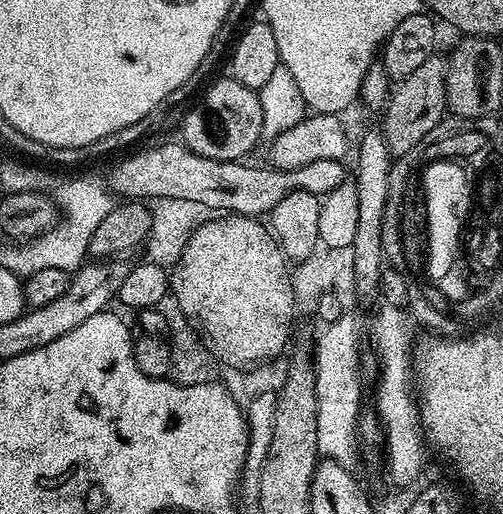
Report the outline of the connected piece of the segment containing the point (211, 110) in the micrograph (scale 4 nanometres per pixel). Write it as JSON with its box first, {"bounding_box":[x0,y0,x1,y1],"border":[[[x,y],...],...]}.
{"bounding_box":[183,76,264,162],"border":[[[225,76],[220,78],[204,94],[204,107],[201,110],[192,110],[184,118],[183,145],[189,146],[198,156],[206,156],[210,160],[226,160],[227,162],[239,162],[247,159],[247,154],[256,146],[256,141],[261,141],[264,133],[264,121],[262,120],[262,104],[257,91],[246,88],[238,79]]]}

